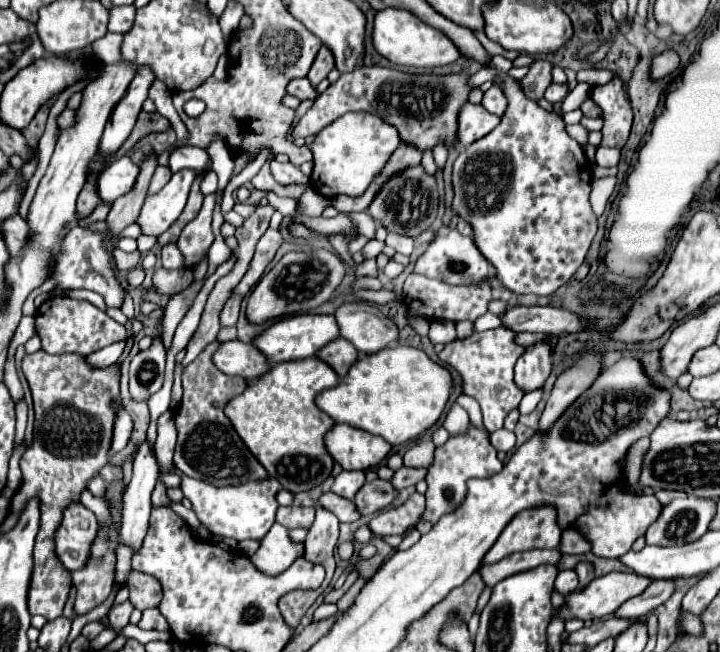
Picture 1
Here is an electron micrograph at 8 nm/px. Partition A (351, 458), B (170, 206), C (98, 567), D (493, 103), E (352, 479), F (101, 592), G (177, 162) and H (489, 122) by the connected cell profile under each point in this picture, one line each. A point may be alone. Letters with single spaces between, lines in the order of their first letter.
A
B
C F
D
E
G
H

